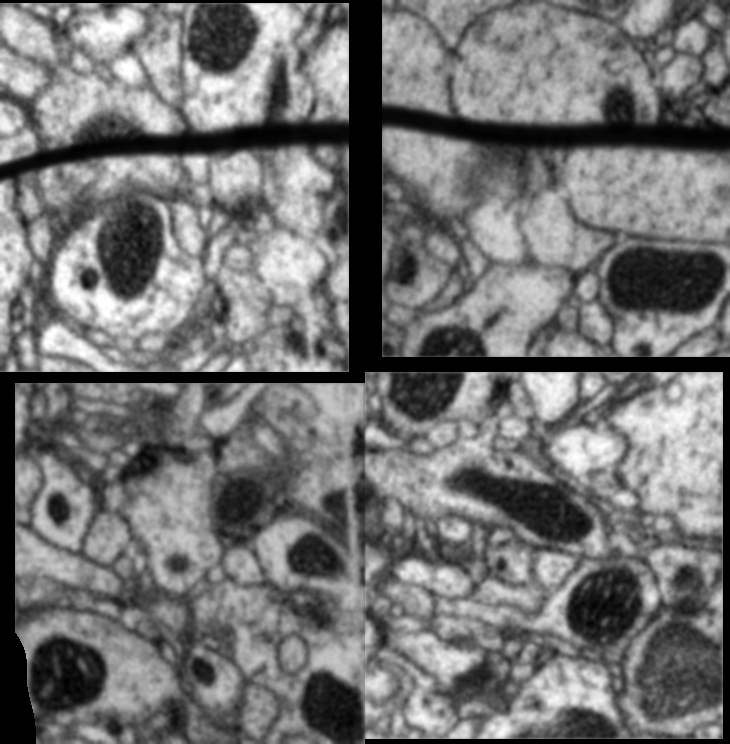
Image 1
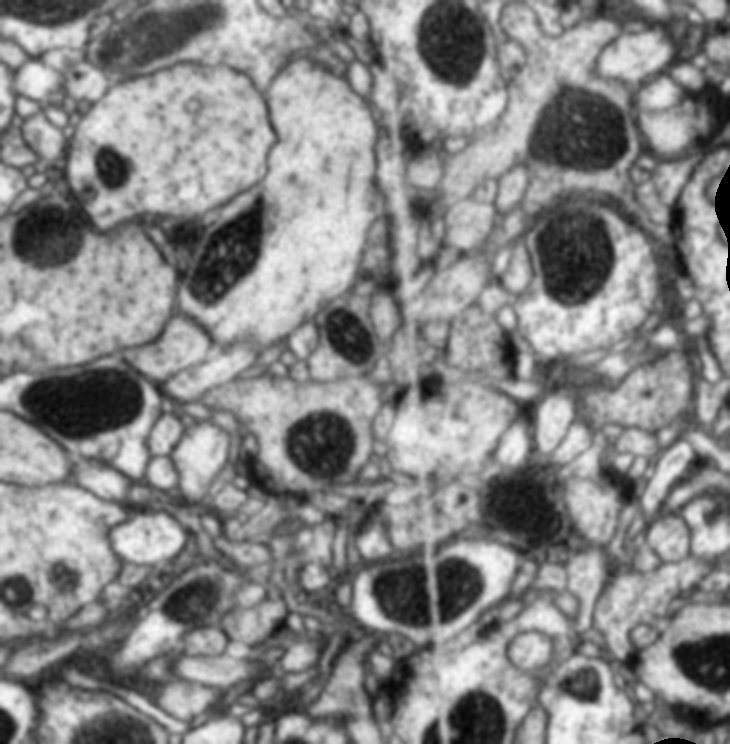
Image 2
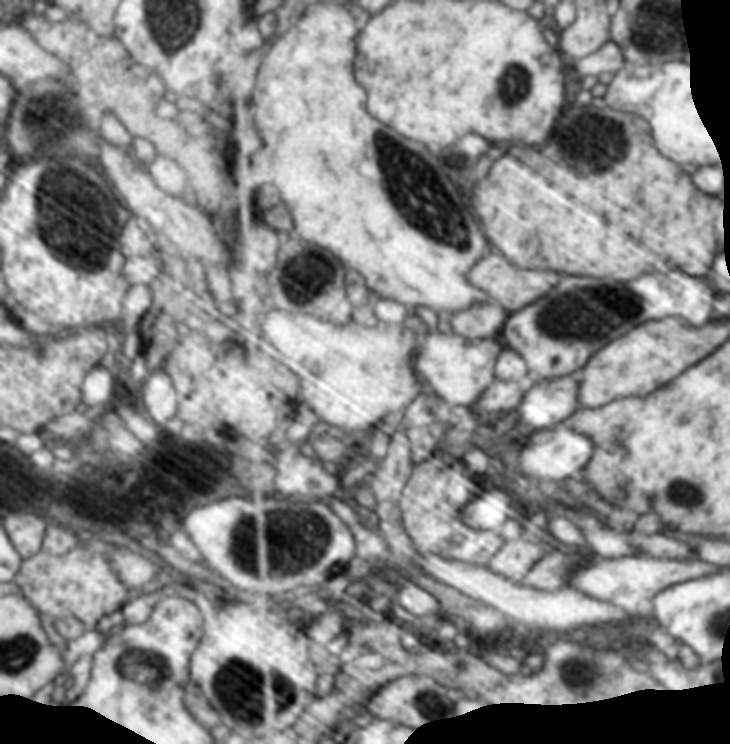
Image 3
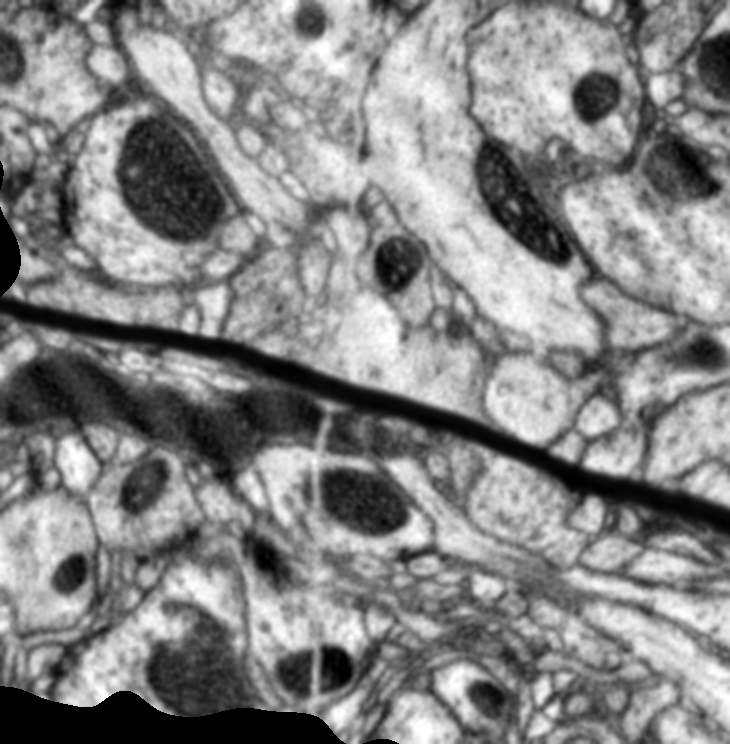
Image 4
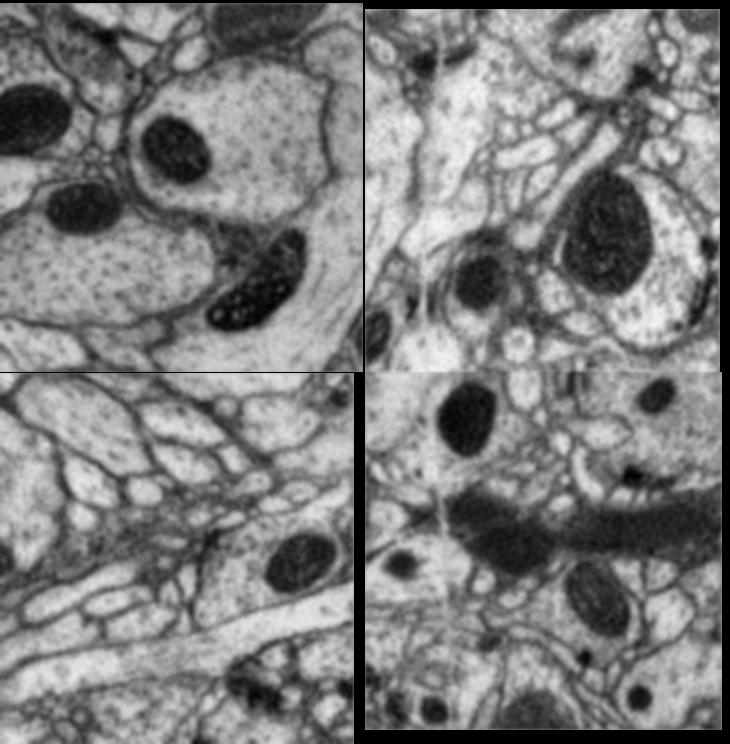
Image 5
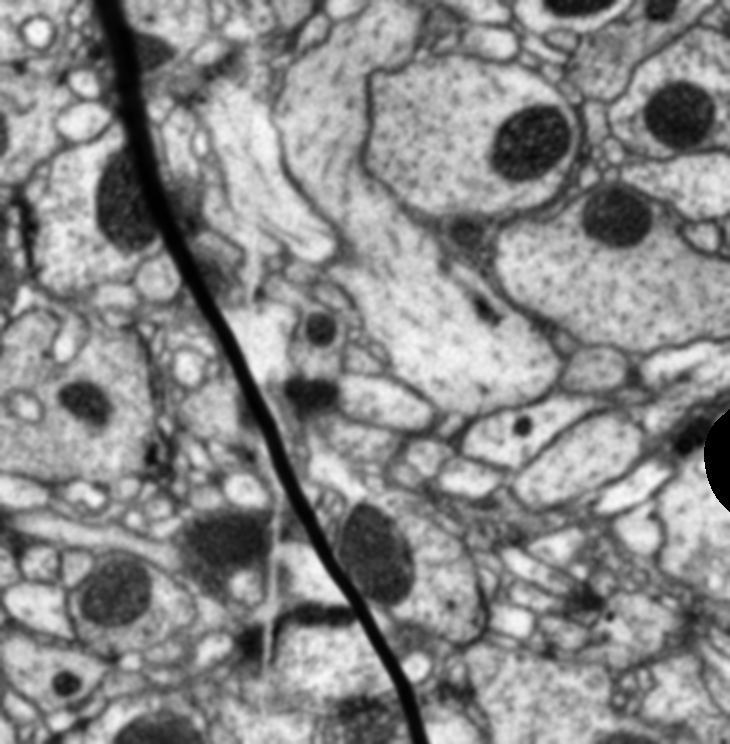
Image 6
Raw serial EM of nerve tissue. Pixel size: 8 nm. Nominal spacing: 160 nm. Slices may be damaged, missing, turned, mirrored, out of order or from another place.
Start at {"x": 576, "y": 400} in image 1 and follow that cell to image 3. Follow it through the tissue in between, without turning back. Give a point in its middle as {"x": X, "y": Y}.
{"x": 460, "y": 370}

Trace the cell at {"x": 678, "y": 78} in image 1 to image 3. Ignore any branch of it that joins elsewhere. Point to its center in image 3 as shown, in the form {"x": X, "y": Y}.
{"x": 592, "y": 30}

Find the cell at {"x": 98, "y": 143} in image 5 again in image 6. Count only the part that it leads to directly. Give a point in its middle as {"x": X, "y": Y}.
{"x": 596, "y": 114}

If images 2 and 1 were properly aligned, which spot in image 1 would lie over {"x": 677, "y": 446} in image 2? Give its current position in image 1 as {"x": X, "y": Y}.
{"x": 91, "y": 446}

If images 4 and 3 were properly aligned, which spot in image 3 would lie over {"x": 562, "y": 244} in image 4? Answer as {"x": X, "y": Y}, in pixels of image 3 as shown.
{"x": 474, "y": 235}

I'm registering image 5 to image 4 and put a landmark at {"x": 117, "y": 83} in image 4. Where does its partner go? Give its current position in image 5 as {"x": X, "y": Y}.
{"x": 658, "y": 162}

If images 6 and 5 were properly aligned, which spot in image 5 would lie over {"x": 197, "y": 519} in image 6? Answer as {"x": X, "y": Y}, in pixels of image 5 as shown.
{"x": 516, "y": 525}

